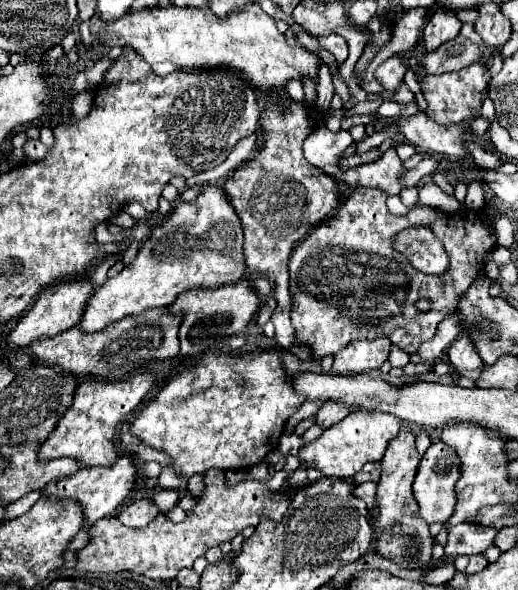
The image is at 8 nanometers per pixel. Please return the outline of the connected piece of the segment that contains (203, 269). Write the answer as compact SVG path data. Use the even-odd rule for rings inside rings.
M202 186L198 192L198 198L194 202L178 202L166 222L156 226L152 230L152 238L148 238L140 250L134 262L130 262L118 276L108 278L100 288L96 288L96 294L90 298L86 312L80 320L80 326L92 334L98 330L104 330L108 324L122 320L124 316L140 314L148 308L160 308L170 306L176 296L184 290L192 288L220 288L226 284L236 284L244 274L244 234L242 234L242 222L232 210L232 204L228 202L228 194L220 186Z

